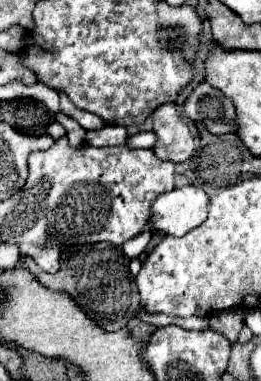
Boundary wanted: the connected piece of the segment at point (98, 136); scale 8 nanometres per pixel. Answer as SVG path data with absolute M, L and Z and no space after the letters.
M108 125L98 131L88 131L86 133L86 143L94 147L106 147L106 145L126 145L128 133L122 125Z

